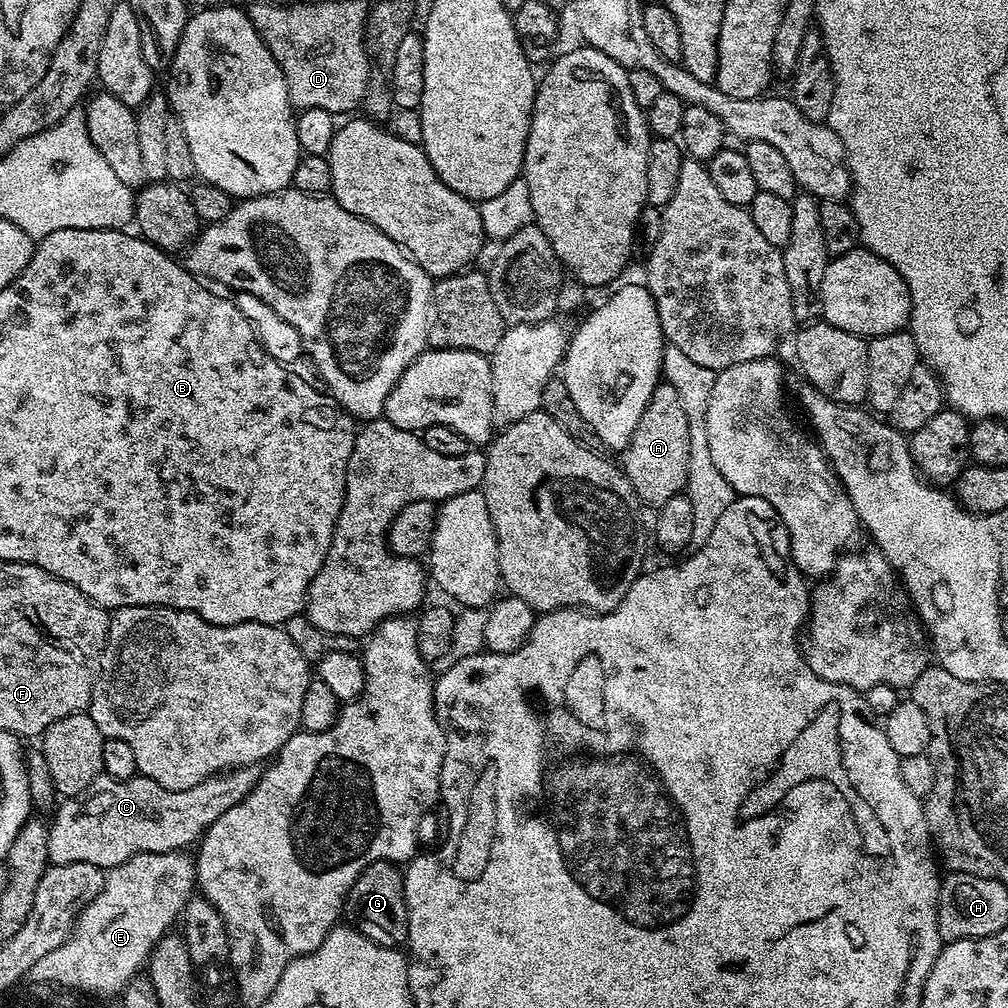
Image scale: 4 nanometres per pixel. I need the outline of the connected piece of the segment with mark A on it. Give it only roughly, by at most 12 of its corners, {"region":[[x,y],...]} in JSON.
{"region":[[657,384],[623,449],[641,505],[688,487],[690,426]]}

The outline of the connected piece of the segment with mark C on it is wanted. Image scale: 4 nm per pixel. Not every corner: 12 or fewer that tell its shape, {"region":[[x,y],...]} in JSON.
{"region":[[260,764],[167,790],[102,774],[65,797],[49,861],[107,870],[194,844]]}

